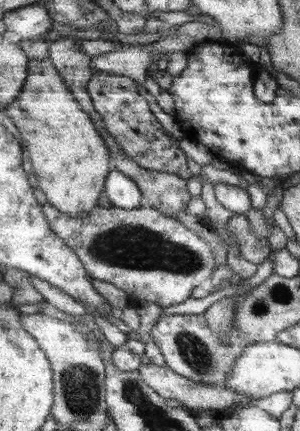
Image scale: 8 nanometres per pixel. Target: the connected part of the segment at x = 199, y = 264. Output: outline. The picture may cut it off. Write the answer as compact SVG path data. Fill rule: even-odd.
M46 203L44 213L55 232L75 249L91 277L96 280L112 283L127 294L129 304L137 308L143 301L152 301L162 309L184 303L192 297L196 287L205 287L216 271L216 255L212 245L182 221L166 215L159 209L143 204L136 209L124 209L112 205L111 208L98 207L87 216L77 218L62 213L56 206Z

